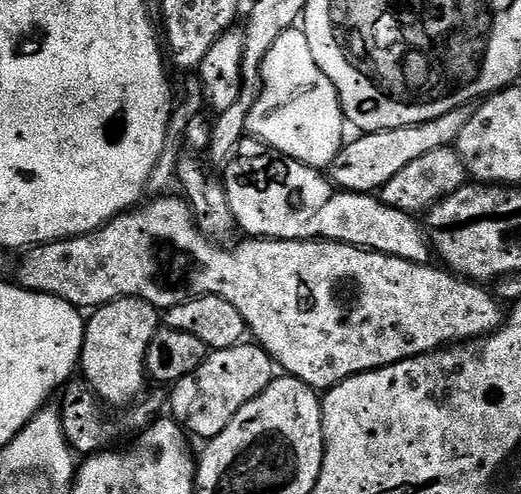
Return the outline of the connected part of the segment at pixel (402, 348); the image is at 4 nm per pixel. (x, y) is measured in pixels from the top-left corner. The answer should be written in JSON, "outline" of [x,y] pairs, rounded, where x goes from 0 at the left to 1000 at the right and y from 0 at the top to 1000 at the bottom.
{"outline":[[[311,393],[305,395],[301,401],[292,401],[299,405],[284,407],[286,403],[282,403],[278,409],[267,411],[263,417],[251,421],[250,427],[234,429],[225,441],[221,441],[221,445],[211,445],[200,460],[186,462],[182,470],[171,470],[169,474],[161,474],[159,478],[140,478],[140,482],[134,486],[104,486],[102,490],[98,490],[98,494],[77,494],[56,504],[56,508],[52,508],[48,516],[44,516],[50,520],[44,522],[42,536],[38,536],[35,543],[35,561],[31,561],[33,573],[40,577],[40,581],[56,583],[61,591],[83,591],[84,595],[92,595],[94,599],[115,603],[123,611],[140,615],[142,621],[152,628],[179,628],[184,623],[194,623],[200,615],[211,615],[219,607],[236,607],[236,603],[240,603],[242,599],[263,599],[267,607],[274,607],[276,611],[294,615],[296,621],[305,628],[317,628],[321,623],[328,623],[330,619],[338,619],[345,611],[363,607],[369,599],[420,599],[422,603],[430,603],[430,611],[445,611],[445,619],[453,619],[453,628],[461,628],[461,644],[468,644],[468,652],[472,654],[478,678],[486,682],[489,690],[493,690],[493,694],[505,709],[511,711],[512,723],[516,723],[520,731],[526,727],[528,733],[534,735],[537,743],[541,743],[539,751],[547,755],[547,759],[564,761],[570,769],[574,769],[576,773],[583,773],[593,781],[593,785],[605,789],[643,785],[643,781],[651,777],[655,769],[666,769],[670,761],[681,761],[683,757],[691,757],[693,753],[712,753],[714,749],[722,749],[724,745],[735,745],[737,741],[745,741],[747,737],[758,737],[760,733],[781,729],[783,725],[791,725],[793,721],[804,721],[806,717],[814,717],[816,713],[839,713],[843,704],[850,700],[862,700],[873,692],[893,692],[896,688],[914,688],[921,680],[939,680],[942,672],[948,672],[954,668],[954,664],[964,662],[964,650],[967,646],[967,623],[965,617],[960,613],[954,597],[950,597],[946,589],[931,591],[931,587],[925,585],[931,581],[919,579],[916,573],[904,571],[893,563],[881,563],[877,557],[866,555],[862,549],[850,547],[846,540],[841,540],[841,545],[833,543],[835,538],[827,538],[825,534],[793,534],[791,530],[775,530],[775,522],[752,522],[745,514],[708,510],[704,502],[685,502],[683,498],[676,498],[674,494],[647,494],[643,486],[512,486],[509,482],[472,482],[466,484],[466,494],[453,496],[451,502],[443,506],[443,510],[432,510],[432,506],[424,502],[424,498],[428,498],[424,492],[413,490],[409,484],[403,484],[378,462],[378,451],[372,447],[367,419],[359,411],[359,407],[351,403],[347,395],[326,395],[328,393]]]}

